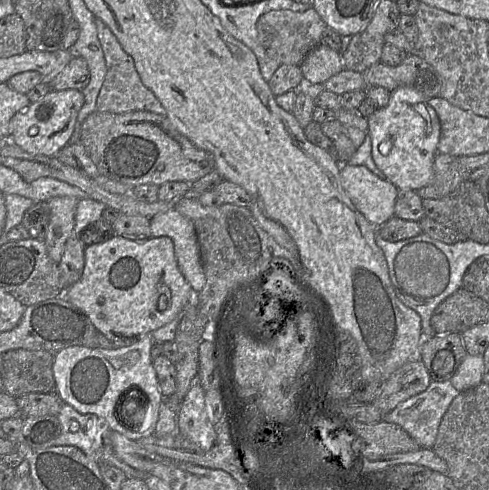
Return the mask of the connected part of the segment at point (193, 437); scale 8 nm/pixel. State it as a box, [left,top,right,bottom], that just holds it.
[177,375,216,451]

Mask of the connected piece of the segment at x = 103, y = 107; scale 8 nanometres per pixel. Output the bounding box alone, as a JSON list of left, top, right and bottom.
[95,18,166,116]

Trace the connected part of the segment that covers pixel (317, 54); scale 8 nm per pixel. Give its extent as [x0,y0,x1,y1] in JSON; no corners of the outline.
[300,44,344,84]

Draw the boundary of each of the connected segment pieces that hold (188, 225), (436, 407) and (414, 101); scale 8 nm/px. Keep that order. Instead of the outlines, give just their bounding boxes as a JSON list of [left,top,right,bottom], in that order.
[[150,209,205,292],[382,380,459,448],[368,86,441,190]]

